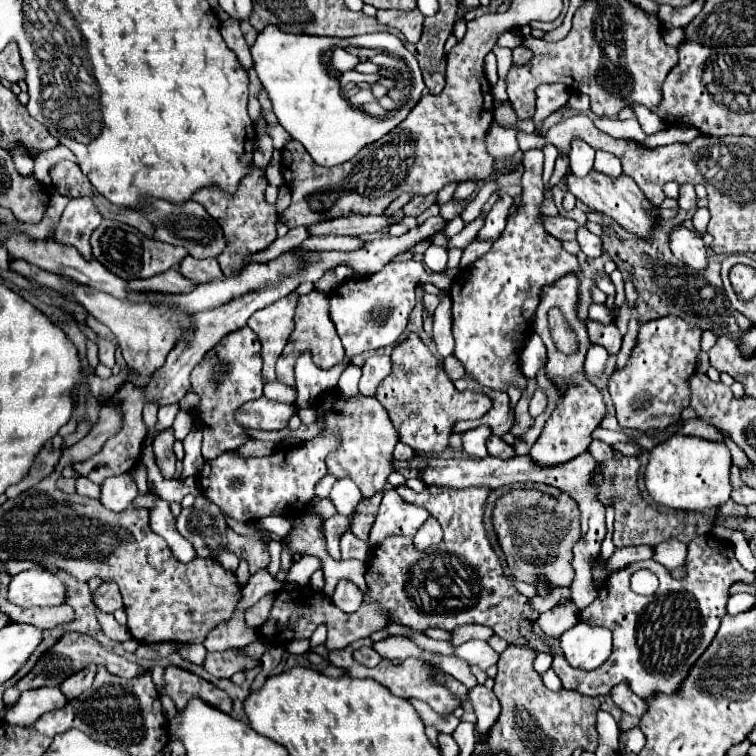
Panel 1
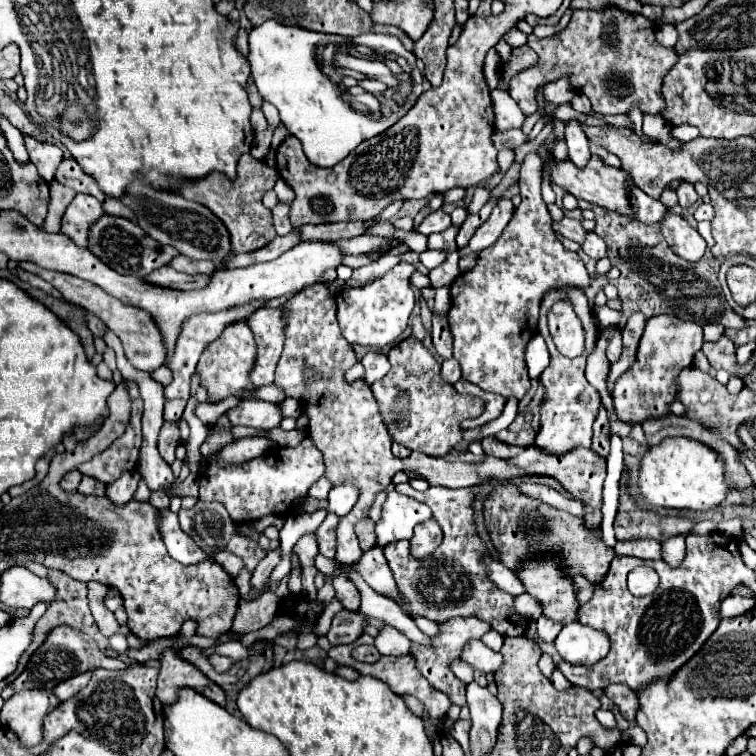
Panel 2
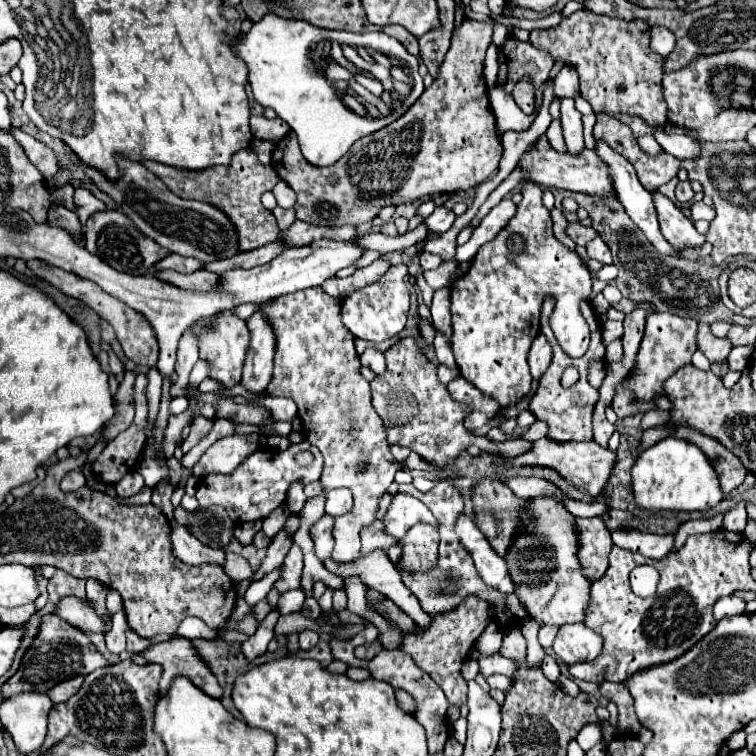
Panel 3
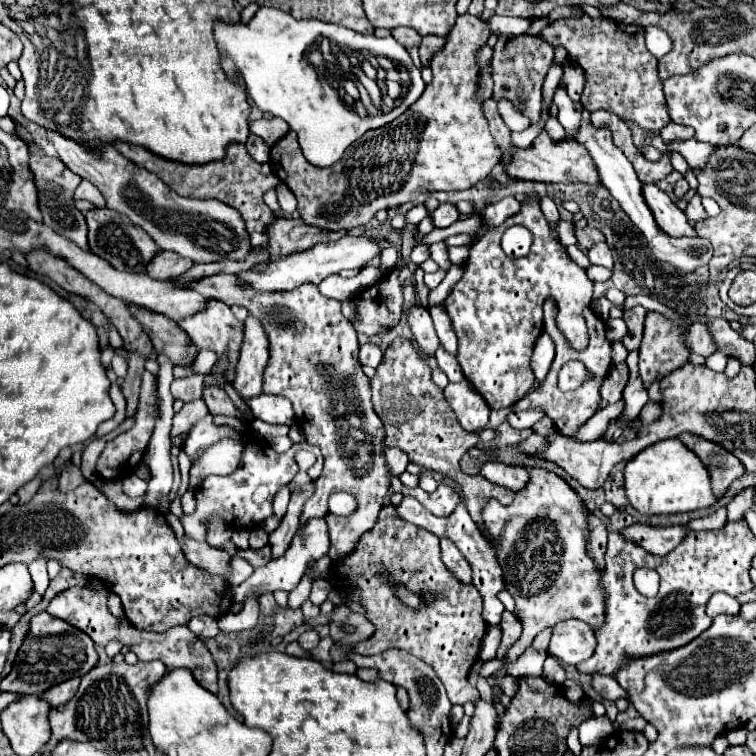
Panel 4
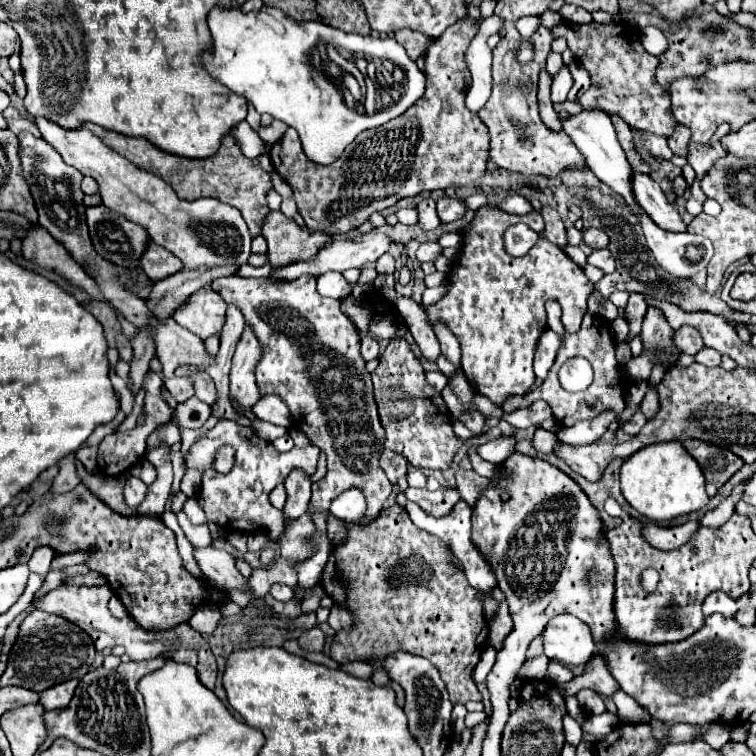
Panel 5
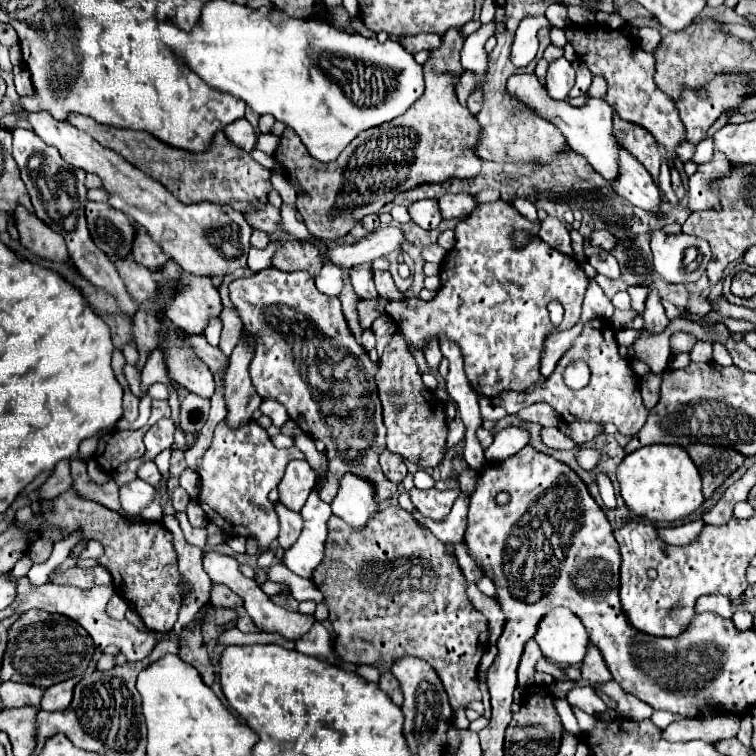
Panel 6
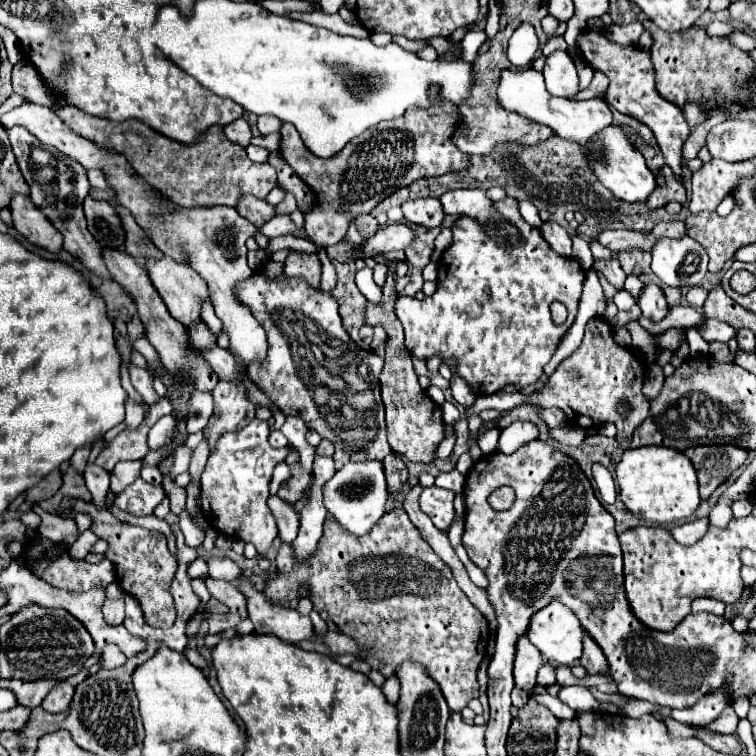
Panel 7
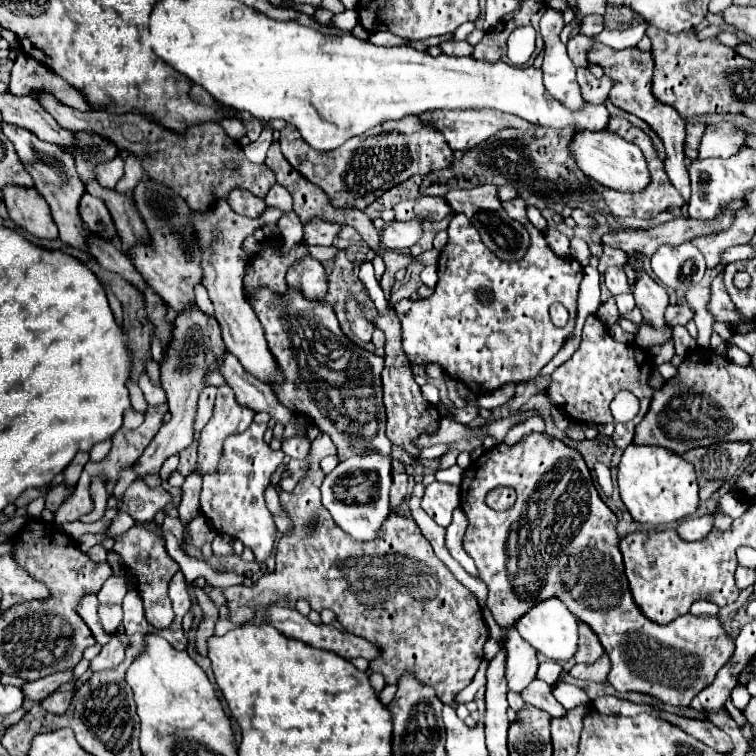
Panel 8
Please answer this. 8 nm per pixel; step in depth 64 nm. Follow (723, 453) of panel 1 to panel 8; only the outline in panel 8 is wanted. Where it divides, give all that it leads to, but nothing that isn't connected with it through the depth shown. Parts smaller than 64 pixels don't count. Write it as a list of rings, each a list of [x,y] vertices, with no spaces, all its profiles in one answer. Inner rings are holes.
[[[630,444],[618,464],[618,490],[632,518],[648,528],[672,524],[698,508],[698,482],[694,468],[678,454],[660,446]]]

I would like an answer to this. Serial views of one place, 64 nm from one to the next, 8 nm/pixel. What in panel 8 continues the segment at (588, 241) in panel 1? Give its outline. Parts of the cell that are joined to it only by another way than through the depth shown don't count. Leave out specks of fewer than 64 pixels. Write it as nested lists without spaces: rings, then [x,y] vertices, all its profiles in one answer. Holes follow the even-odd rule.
[[[614,266],[614,268],[608,268],[606,270],[606,276],[604,276],[604,282],[610,290],[612,296],[618,296],[618,294],[626,294],[630,292],[630,282],[628,282],[628,276],[624,274],[622,266]]]

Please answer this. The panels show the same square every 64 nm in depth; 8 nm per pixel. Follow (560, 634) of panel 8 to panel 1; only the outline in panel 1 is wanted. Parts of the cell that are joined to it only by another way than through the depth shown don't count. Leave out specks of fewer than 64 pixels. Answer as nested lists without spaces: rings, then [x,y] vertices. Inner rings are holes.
[[[578,622],[560,636],[560,648],[570,666],[594,670],[604,664],[612,652],[612,632]]]

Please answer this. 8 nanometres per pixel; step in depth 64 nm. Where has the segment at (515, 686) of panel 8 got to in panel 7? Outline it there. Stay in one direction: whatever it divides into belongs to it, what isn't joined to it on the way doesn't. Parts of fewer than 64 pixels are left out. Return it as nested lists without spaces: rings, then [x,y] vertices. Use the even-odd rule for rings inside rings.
[[[520,636],[516,642],[516,654],[514,654],[514,684],[516,688],[528,692],[536,684],[536,672],[542,666],[540,650],[530,644],[526,636]]]

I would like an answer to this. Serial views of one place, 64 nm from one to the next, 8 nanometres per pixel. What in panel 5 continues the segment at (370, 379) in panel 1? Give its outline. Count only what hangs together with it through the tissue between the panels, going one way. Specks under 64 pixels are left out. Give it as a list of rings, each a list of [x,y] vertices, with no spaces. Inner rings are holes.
[[[372,336],[362,338],[362,354],[364,354],[366,362],[370,362],[372,358],[378,356],[378,342]]]

